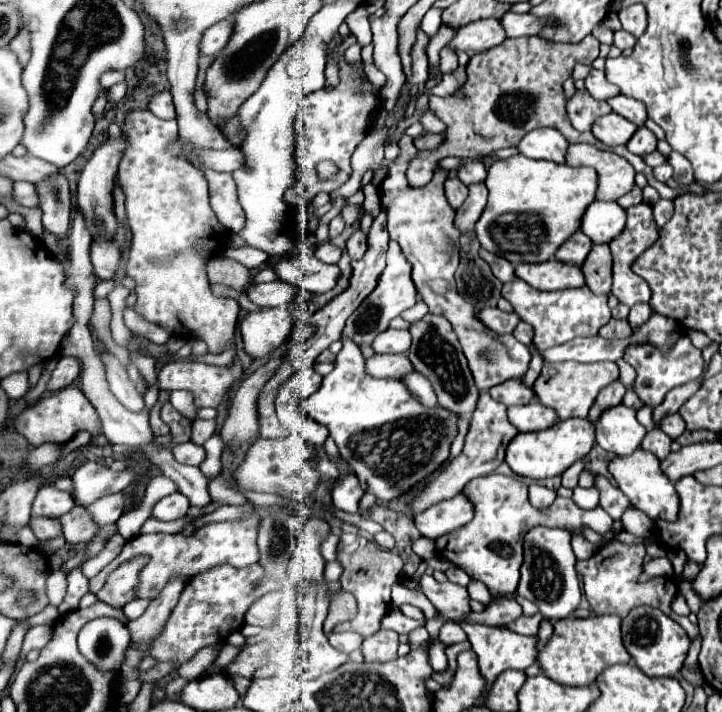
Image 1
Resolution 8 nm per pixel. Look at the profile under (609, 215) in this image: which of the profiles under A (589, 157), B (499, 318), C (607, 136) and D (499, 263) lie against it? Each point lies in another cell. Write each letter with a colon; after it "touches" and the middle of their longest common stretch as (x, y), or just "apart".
A: touches (606, 200)
B: apart
C: apart
D: apart

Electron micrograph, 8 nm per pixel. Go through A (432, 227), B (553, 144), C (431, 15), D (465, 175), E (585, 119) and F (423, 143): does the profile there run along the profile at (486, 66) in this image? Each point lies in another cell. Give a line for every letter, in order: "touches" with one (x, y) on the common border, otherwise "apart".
A: touches (407, 177)
B: touches (547, 127)
C: apart
D: touches (474, 159)
E: touches (569, 118)
F: touches (435, 149)

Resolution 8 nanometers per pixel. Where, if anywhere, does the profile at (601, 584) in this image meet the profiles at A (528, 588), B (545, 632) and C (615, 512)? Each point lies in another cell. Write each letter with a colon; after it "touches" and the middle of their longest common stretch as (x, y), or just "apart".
A: touches (579, 579)
B: apart
C: apart

